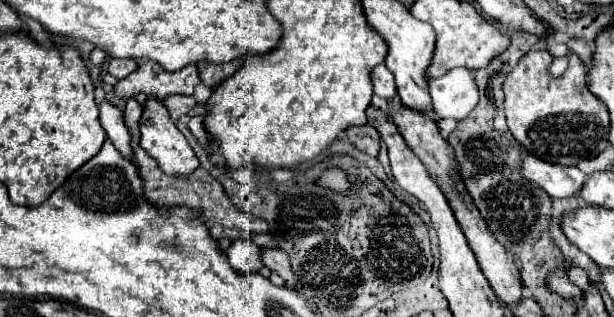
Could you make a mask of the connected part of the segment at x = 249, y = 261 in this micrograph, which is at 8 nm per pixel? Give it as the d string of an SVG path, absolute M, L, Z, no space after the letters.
M243 238L235 240L231 244L231 248L227 250L229 264L243 274L257 274L263 268L263 262L259 256L261 256L259 246L255 242L243 240Z

